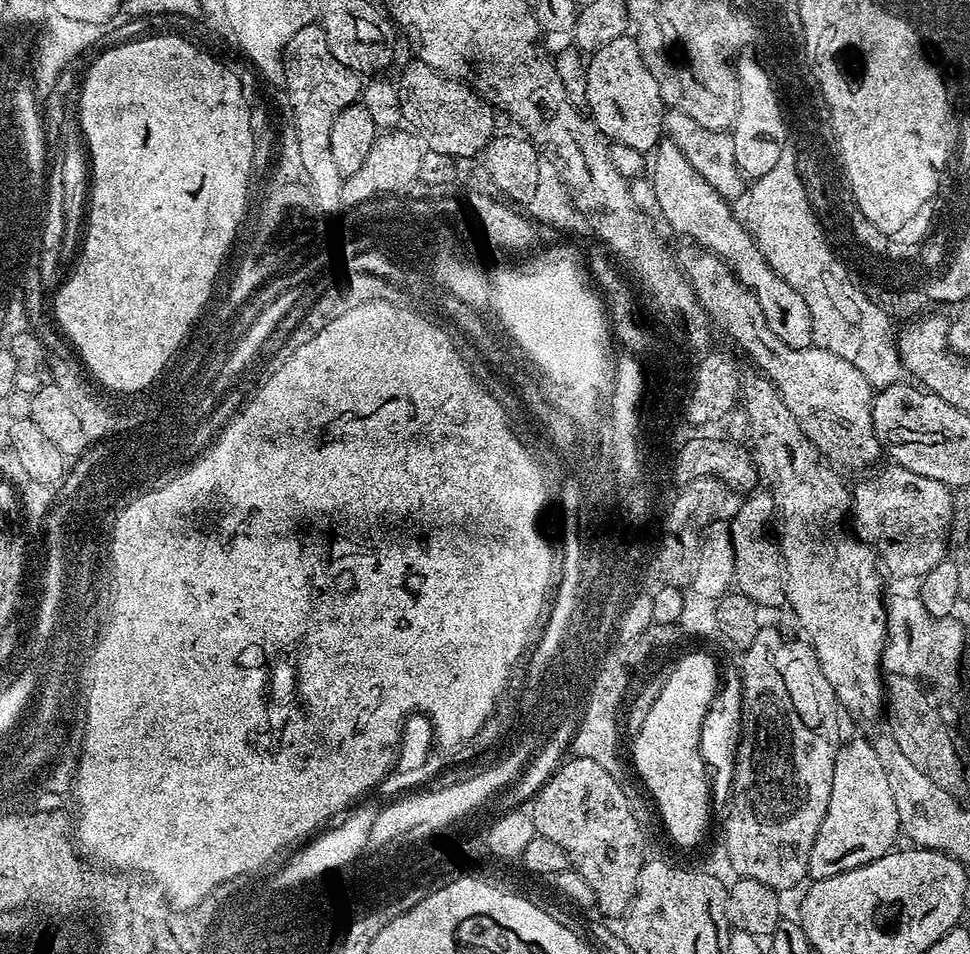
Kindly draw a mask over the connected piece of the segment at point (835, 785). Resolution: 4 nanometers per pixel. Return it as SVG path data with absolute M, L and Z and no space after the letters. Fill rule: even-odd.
M867 739L841 743L836 749L834 776L830 786L830 804L810 849L808 876L812 880L834 878L846 870L882 858L893 851L892 844L901 835L894 794L890 794L885 771Z

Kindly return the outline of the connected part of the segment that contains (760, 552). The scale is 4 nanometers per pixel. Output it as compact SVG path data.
M752 490L736 509L736 517L731 520L733 546L733 581L735 591L746 594L761 609L767 610L775 604L783 605L786 600L786 577L780 559L777 541L764 536L768 523L776 516L776 503L771 491Z

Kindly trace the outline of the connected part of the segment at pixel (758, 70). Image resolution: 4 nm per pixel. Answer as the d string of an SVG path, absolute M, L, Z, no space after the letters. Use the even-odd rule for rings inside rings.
M740 54L735 57L734 67L738 82L738 110L736 122L730 129L734 158L745 177L755 178L767 174L782 154L786 129L785 113L778 97L775 85L766 79L766 70L760 65L755 55Z

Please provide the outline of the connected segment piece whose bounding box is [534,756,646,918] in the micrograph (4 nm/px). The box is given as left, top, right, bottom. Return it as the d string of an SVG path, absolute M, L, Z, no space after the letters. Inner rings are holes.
M578 756L576 763L557 776L552 784L545 786L544 795L536 804L537 836L550 838L550 842L558 842L568 855L568 863L575 872L586 878L586 886L594 890L595 907L601 908L608 916L623 917L628 904L636 893L636 883L640 877L642 866L646 863L644 856L644 832L640 829L640 820L632 813L632 804L624 793L625 785L617 781L590 758Z

